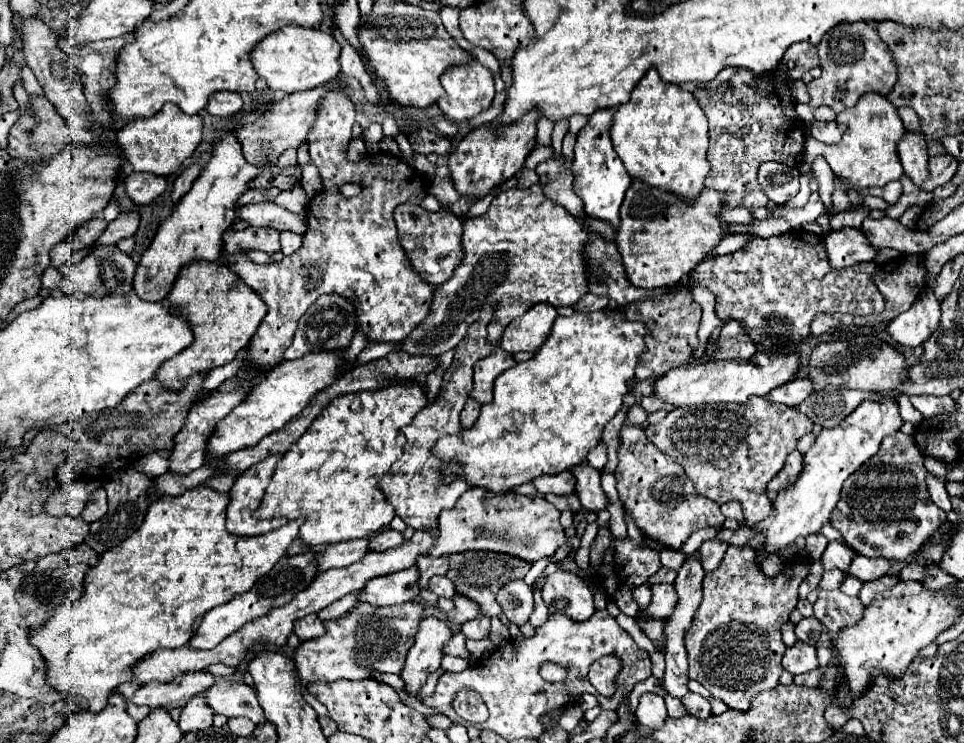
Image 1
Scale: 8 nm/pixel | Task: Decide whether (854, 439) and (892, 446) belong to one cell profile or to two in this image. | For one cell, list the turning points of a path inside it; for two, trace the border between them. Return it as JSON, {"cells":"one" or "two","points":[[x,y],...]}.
{"cells":"two","points":[[841,492],[843,483],[865,461],[870,460],[871,457],[874,457],[879,452],[883,439],[886,436],[895,435],[895,433],[899,432]]}

